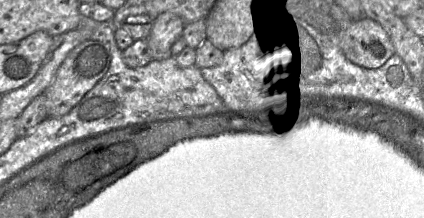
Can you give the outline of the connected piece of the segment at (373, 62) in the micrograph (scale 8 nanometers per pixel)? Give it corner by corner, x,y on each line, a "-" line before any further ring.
366,17
350,23
341,36
340,48
349,61
367,69
381,67
395,54
388,33

